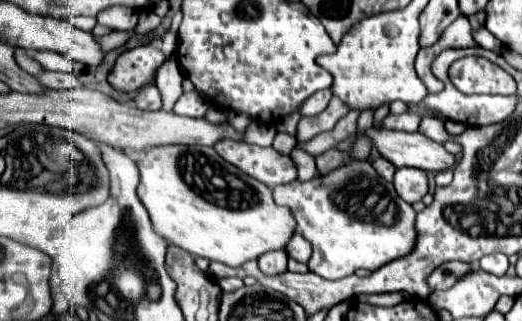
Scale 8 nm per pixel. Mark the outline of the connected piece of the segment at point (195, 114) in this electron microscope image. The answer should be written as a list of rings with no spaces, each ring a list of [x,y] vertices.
[[[196,90],[186,92],[178,98],[178,102],[174,104],[174,112],[178,116],[190,116],[190,118],[202,118],[208,110],[208,104],[204,100],[204,96]]]

